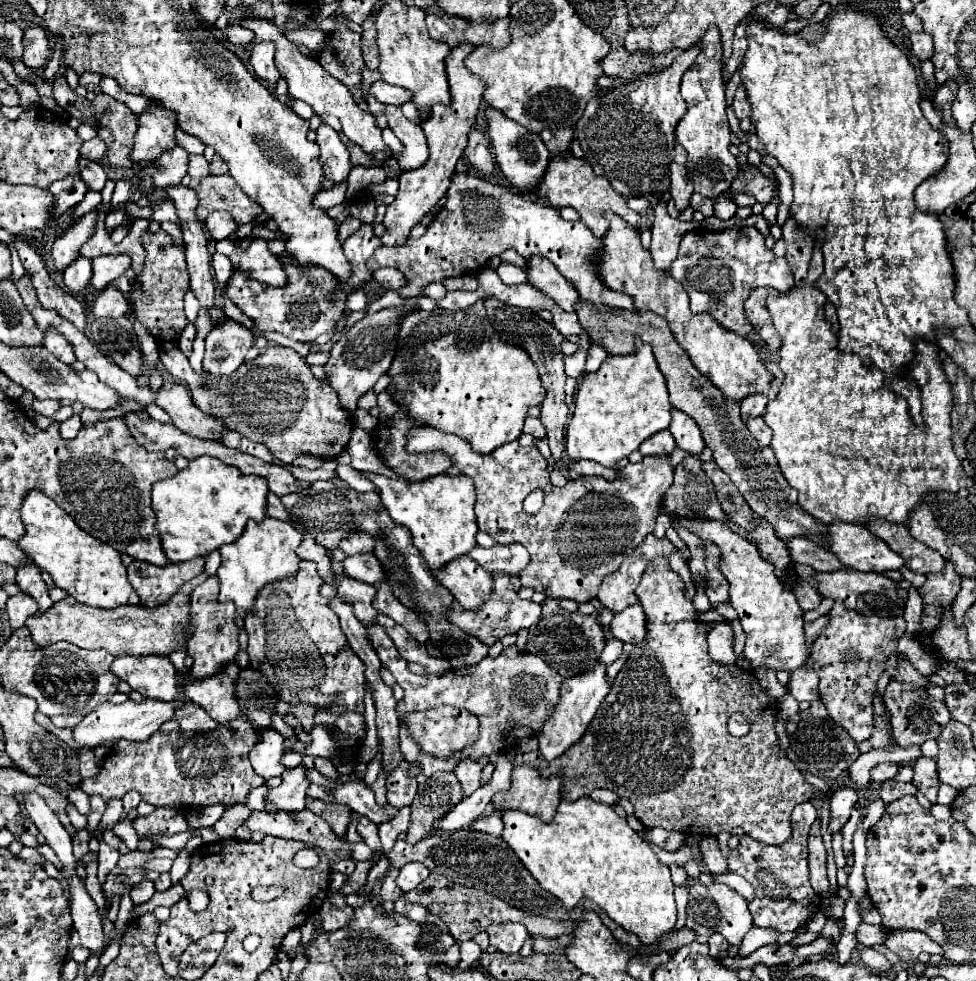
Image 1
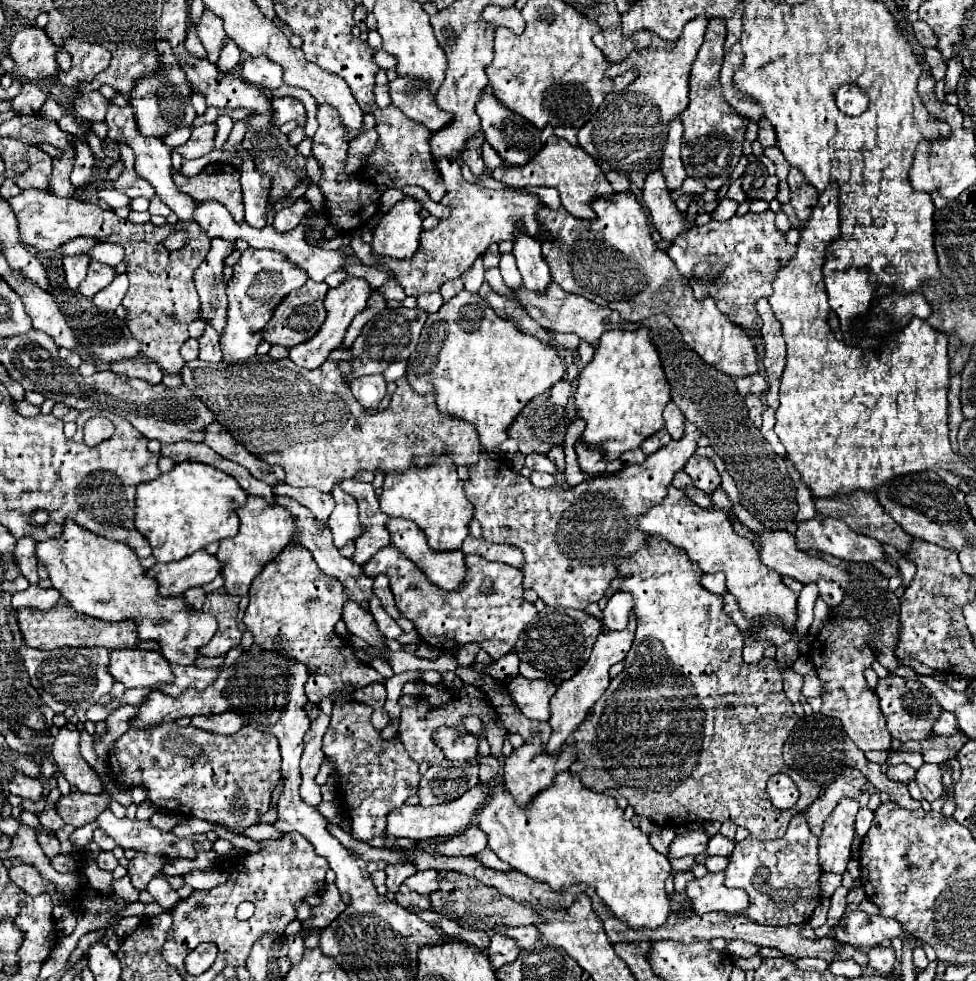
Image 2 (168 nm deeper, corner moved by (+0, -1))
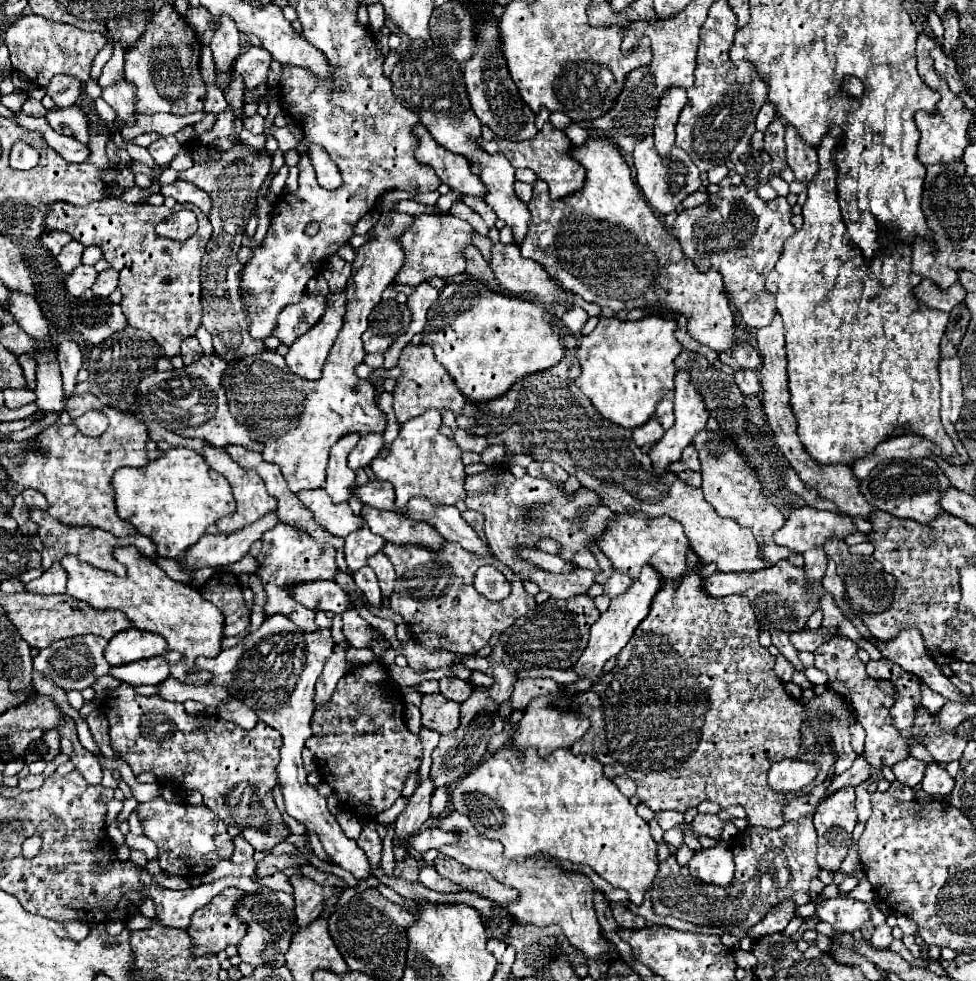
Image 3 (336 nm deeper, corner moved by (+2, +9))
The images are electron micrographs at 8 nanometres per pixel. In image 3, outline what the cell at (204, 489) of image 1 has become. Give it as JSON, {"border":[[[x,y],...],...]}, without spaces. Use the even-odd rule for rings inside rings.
{"border":[[[174,448],[140,468],[120,468],[112,478],[116,514],[130,522],[140,534],[158,546],[158,556],[178,558],[198,542],[204,530],[218,518],[234,514],[236,502],[224,476],[212,470],[206,460],[186,448]]]}

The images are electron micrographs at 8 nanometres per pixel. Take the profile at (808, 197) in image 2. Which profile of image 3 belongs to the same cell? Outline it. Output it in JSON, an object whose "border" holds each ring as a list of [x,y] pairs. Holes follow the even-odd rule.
{"border":[[[792,126],[786,128],[786,156],[788,156],[788,166],[792,168],[794,176],[800,182],[810,182],[814,174],[818,172],[818,156],[814,146],[806,146],[802,138],[798,138],[798,132],[794,132]]]}

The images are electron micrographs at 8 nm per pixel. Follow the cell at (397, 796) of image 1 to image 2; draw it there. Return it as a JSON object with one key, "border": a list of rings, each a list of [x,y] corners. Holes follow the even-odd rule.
{"border":[[[334,700],[328,732],[324,734],[322,752],[334,760],[340,772],[338,790],[342,790],[344,810],[352,818],[352,836],[366,844],[372,836],[382,836],[388,812],[400,808],[410,796],[416,794],[420,774],[418,764],[410,760],[398,738],[382,740],[370,724],[372,708],[360,702]]]}

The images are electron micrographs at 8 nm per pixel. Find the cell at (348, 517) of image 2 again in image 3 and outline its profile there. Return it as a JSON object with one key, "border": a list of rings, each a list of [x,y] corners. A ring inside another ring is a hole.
{"border":[[[346,434],[330,448],[328,478],[324,482],[324,490],[334,498],[334,502],[350,498],[350,484],[354,482],[354,470],[348,468],[346,458],[358,440],[360,434]]]}

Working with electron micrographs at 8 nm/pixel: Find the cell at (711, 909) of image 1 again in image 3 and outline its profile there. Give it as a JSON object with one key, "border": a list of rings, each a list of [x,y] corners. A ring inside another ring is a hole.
{"border":[[[716,844],[712,848],[704,848],[692,856],[688,862],[690,874],[702,882],[730,886],[734,874],[734,858],[728,844]]]}

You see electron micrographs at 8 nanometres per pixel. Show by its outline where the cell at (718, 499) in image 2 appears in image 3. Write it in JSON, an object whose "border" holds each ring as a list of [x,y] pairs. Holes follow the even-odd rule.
{"border":[[[704,428],[694,436],[694,448],[698,452],[700,466],[702,466],[700,474],[702,474],[704,498],[714,506],[714,510],[720,516],[734,518],[738,524],[748,526],[754,532],[762,558],[766,558],[766,562],[776,564],[780,560],[786,560],[792,552],[782,546],[776,546],[772,538],[774,530],[778,530],[784,524],[784,514],[766,500],[762,492],[762,484],[758,482],[758,476],[754,474],[754,468],[746,464],[744,456],[734,446],[732,436],[724,428],[716,428],[716,430]]]}

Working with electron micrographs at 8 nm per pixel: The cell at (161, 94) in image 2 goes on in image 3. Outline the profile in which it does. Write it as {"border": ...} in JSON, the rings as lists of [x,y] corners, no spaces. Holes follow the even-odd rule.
{"border":[[[162,6],[154,14],[142,38],[124,56],[124,74],[136,84],[136,110],[140,114],[168,112],[184,116],[204,108],[206,86],[200,76],[200,48],[198,34],[174,6]]]}

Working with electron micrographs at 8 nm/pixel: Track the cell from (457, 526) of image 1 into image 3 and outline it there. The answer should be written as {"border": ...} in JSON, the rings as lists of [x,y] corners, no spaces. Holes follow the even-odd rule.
{"border":[[[426,410],[418,418],[410,418],[400,426],[398,438],[384,446],[370,464],[378,480],[386,480],[396,490],[396,506],[406,506],[412,496],[424,496],[434,504],[456,504],[466,498],[464,464],[458,444],[440,434],[442,418],[438,410]]]}

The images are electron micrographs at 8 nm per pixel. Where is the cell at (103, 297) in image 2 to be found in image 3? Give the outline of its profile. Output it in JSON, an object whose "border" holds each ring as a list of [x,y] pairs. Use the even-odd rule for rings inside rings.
{"border":[[[106,268],[98,274],[92,290],[98,296],[110,296],[116,290],[116,286],[118,286],[118,272],[114,268]]]}

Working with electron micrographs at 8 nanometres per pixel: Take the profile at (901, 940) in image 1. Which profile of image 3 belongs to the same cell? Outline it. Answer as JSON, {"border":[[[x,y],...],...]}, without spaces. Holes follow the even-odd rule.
{"border":[[[818,894],[814,902],[816,902],[816,916],[832,924],[840,932],[852,934],[854,930],[862,930],[864,924],[870,920],[866,904],[848,896],[822,898]]]}

